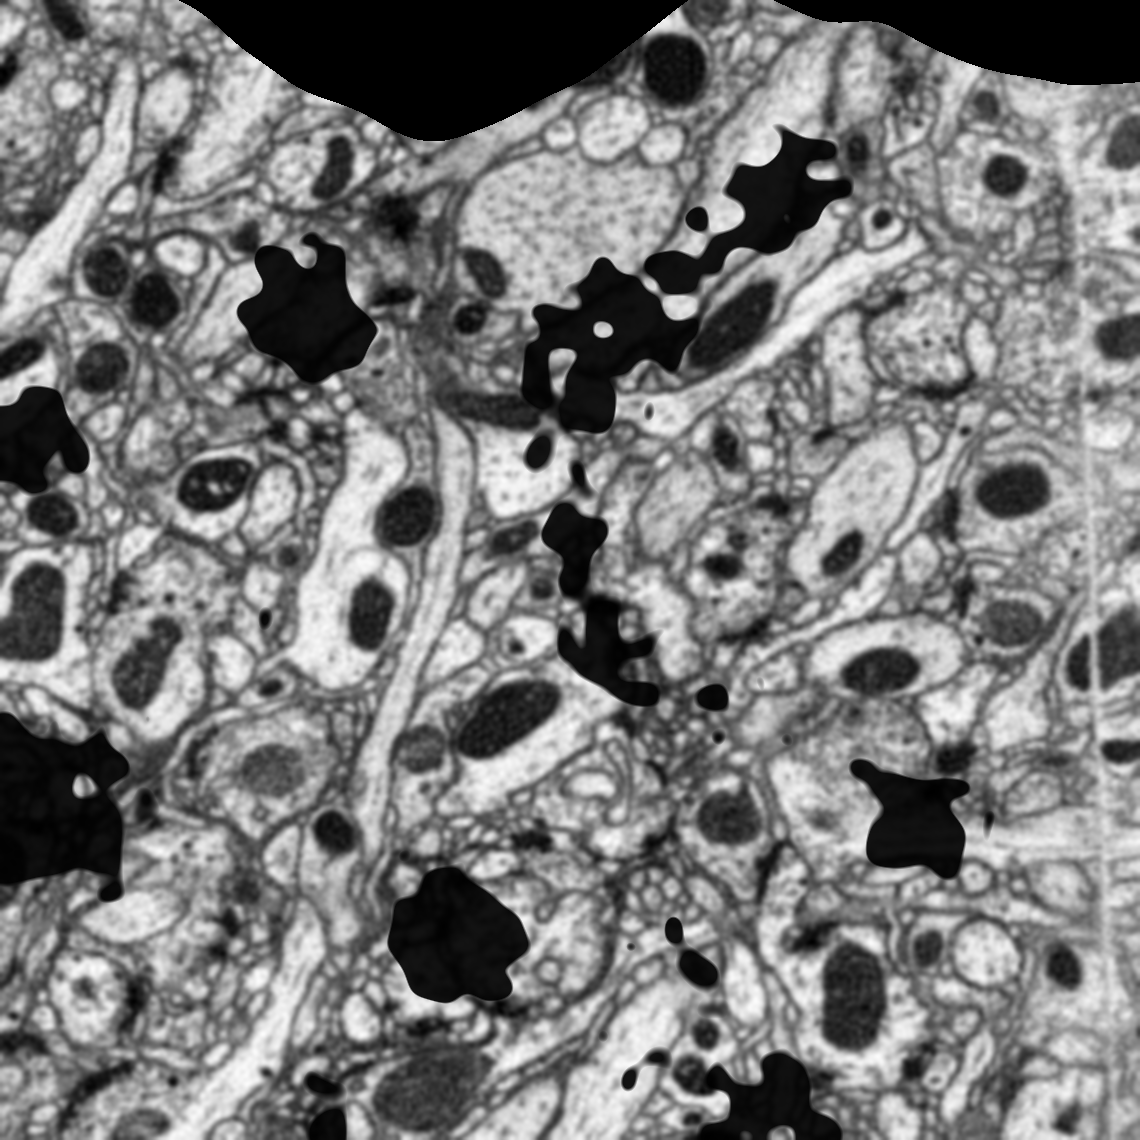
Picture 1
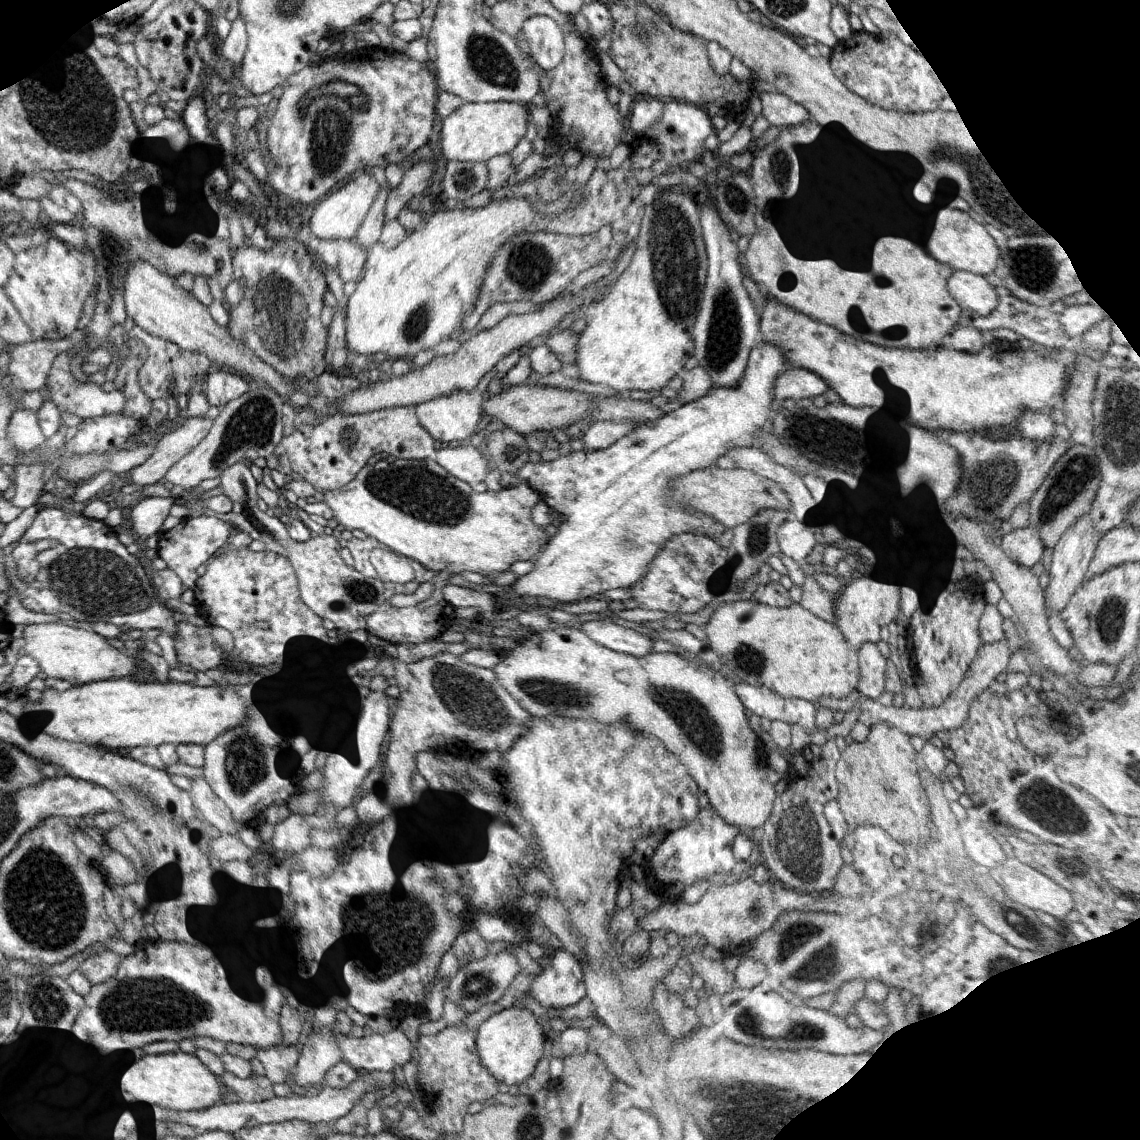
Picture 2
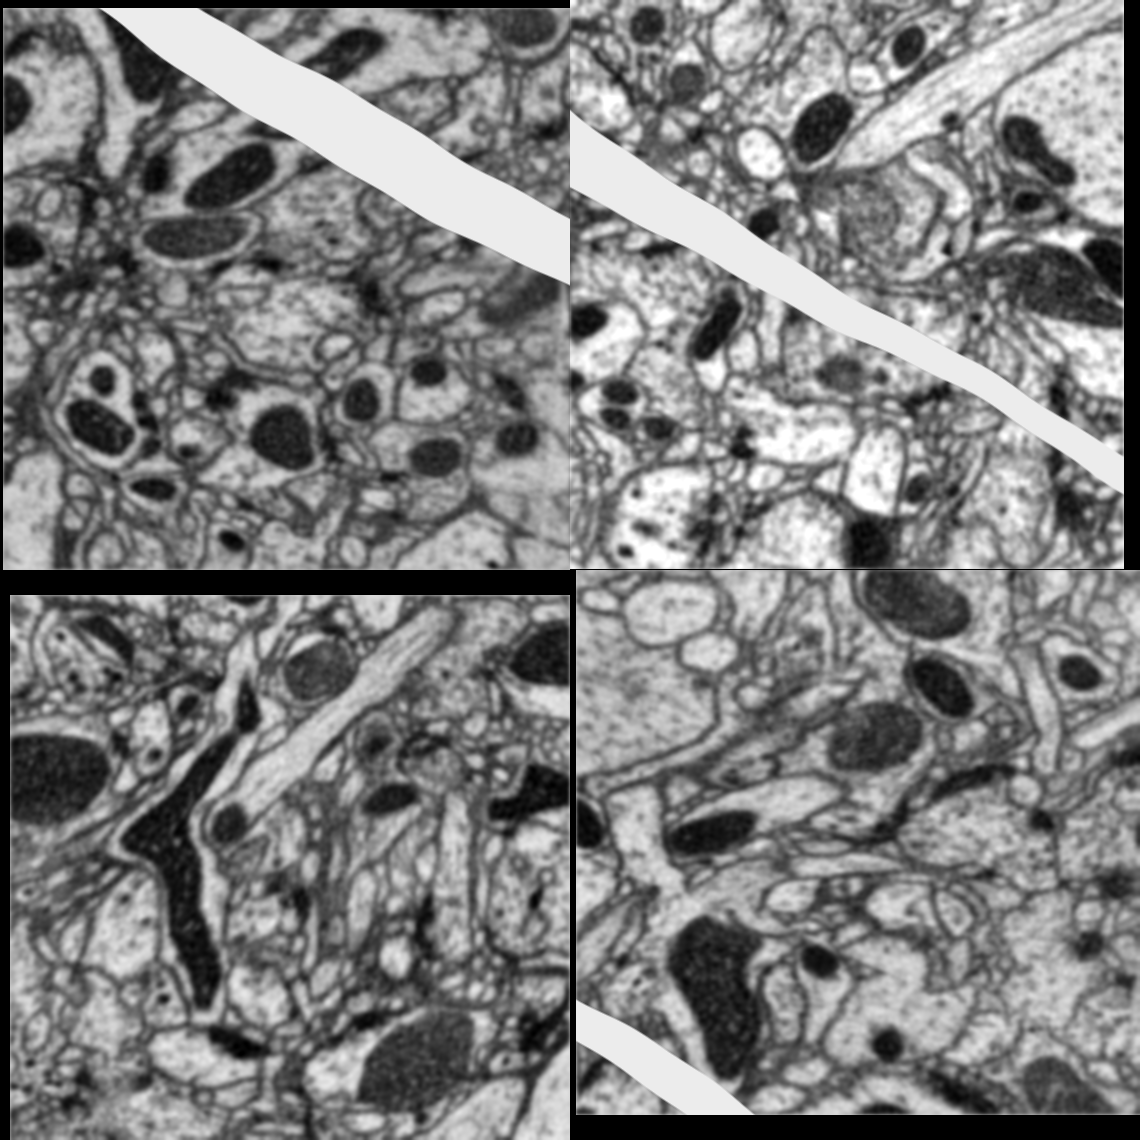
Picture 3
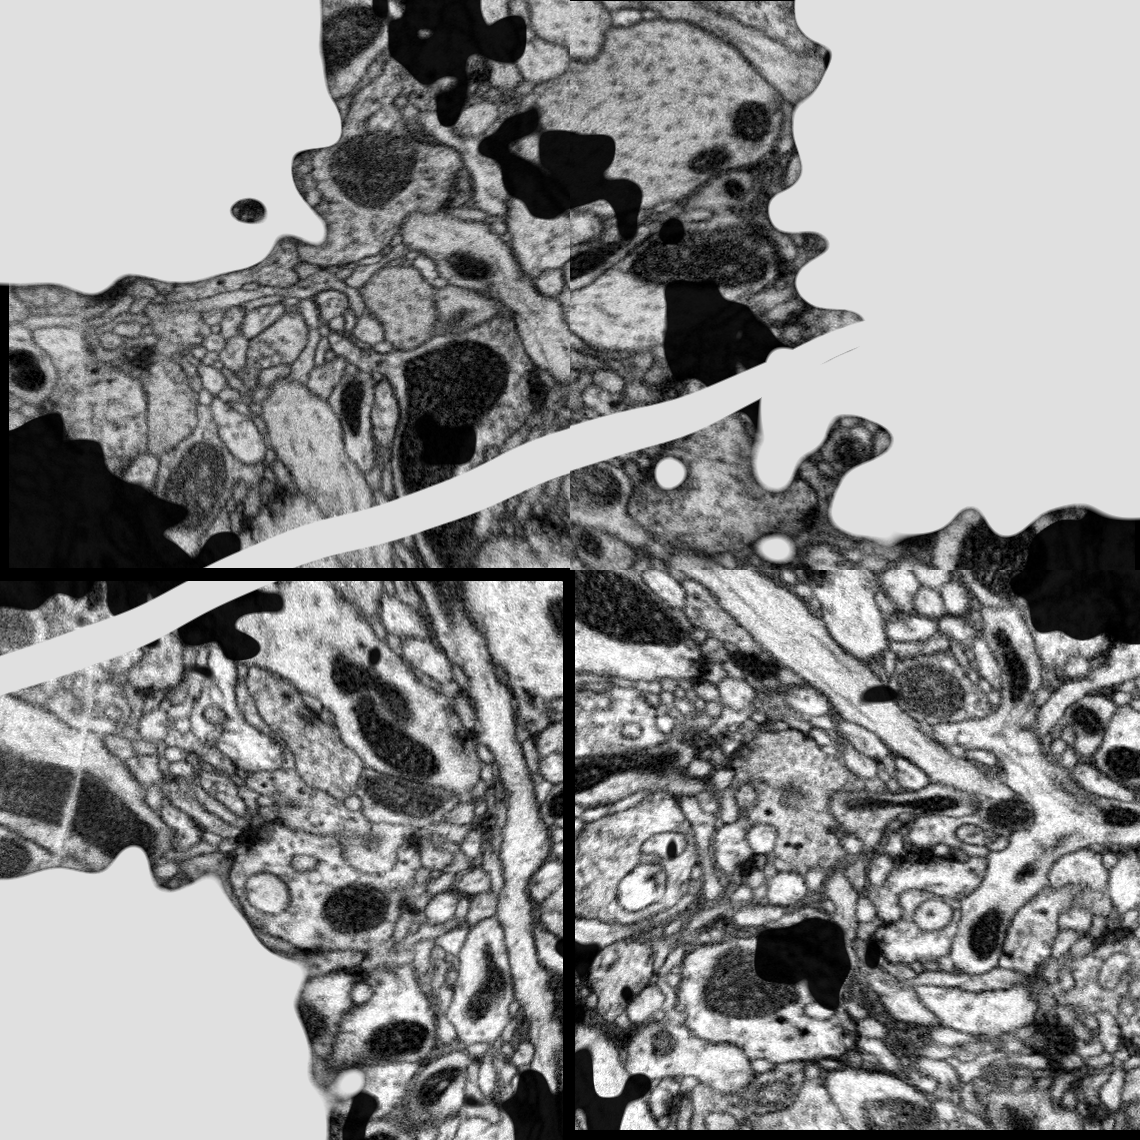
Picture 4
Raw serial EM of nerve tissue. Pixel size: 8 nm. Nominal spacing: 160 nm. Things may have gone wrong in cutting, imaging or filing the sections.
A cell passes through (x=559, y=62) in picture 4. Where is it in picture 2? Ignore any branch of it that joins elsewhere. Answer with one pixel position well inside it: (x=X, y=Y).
(x=975, y=294)

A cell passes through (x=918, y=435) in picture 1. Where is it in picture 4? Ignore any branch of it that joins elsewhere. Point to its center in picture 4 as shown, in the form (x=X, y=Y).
(x=256, y=321)

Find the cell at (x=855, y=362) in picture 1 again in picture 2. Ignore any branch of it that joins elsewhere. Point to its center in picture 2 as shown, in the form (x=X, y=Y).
(x=859, y=614)

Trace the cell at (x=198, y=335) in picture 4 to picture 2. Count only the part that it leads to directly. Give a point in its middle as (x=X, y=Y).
(x=885, y=784)

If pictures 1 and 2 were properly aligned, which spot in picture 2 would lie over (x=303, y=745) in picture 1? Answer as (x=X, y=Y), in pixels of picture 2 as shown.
(x=312, y=334)

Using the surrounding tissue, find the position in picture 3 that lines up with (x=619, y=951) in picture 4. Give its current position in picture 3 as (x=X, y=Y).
(x=544, y=991)

